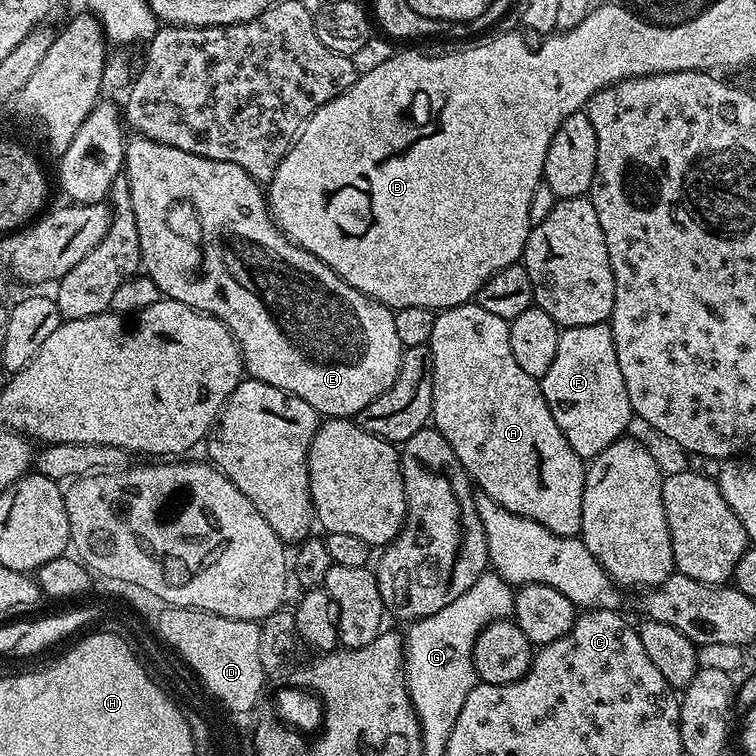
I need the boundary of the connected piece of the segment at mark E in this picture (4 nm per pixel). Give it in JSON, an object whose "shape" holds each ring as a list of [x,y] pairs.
{"shape":[[[142,135],[132,139],[129,139],[124,146],[122,172],[128,178],[130,198],[134,202],[134,218],[138,222],[143,271],[155,282],[167,299],[188,304],[199,312],[207,312],[209,316],[217,316],[232,331],[232,337],[240,347],[244,359],[244,371],[251,379],[261,380],[270,386],[278,386],[278,390],[294,394],[302,398],[302,402],[310,402],[316,413],[324,418],[355,418],[363,408],[370,406],[370,402],[374,402],[374,398],[386,394],[386,390],[394,386],[394,378],[398,378],[398,370],[405,350],[403,342],[398,338],[398,330],[394,326],[395,311],[354,290],[354,286],[350,286],[337,272],[330,270],[326,262],[314,258],[314,254],[310,254],[304,248],[298,247],[294,241],[289,240],[272,219],[265,189],[254,177],[246,174],[242,166],[234,166],[230,162],[202,158],[198,154],[190,154],[174,146],[159,144],[157,140],[147,140]]]}

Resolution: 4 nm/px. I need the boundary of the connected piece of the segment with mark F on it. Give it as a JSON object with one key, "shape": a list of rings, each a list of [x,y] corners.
{"shape":[[[607,323],[563,329],[558,338],[558,354],[554,354],[554,362],[550,362],[550,370],[546,370],[546,374],[539,377],[539,382],[542,394],[546,398],[546,406],[550,406],[550,414],[554,414],[554,422],[558,422],[562,434],[566,434],[566,442],[570,442],[574,454],[578,454],[580,459],[585,462],[591,460],[593,456],[602,454],[602,450],[606,450],[615,440],[621,439],[627,433],[624,431],[627,430],[628,423],[634,420],[634,413],[630,406],[630,394],[626,390],[626,382],[622,378],[622,370],[618,367],[618,354],[614,346],[614,334]]]}

